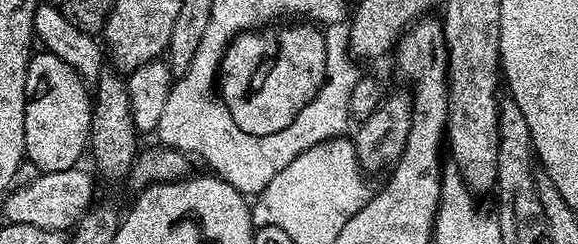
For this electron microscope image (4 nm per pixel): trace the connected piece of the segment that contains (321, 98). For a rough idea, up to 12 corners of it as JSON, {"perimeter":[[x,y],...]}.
{"perimeter":[[349,26],[323,30],[324,82],[274,135],[228,116],[201,157],[240,193],[262,192],[302,151],[349,132],[362,70]]}

